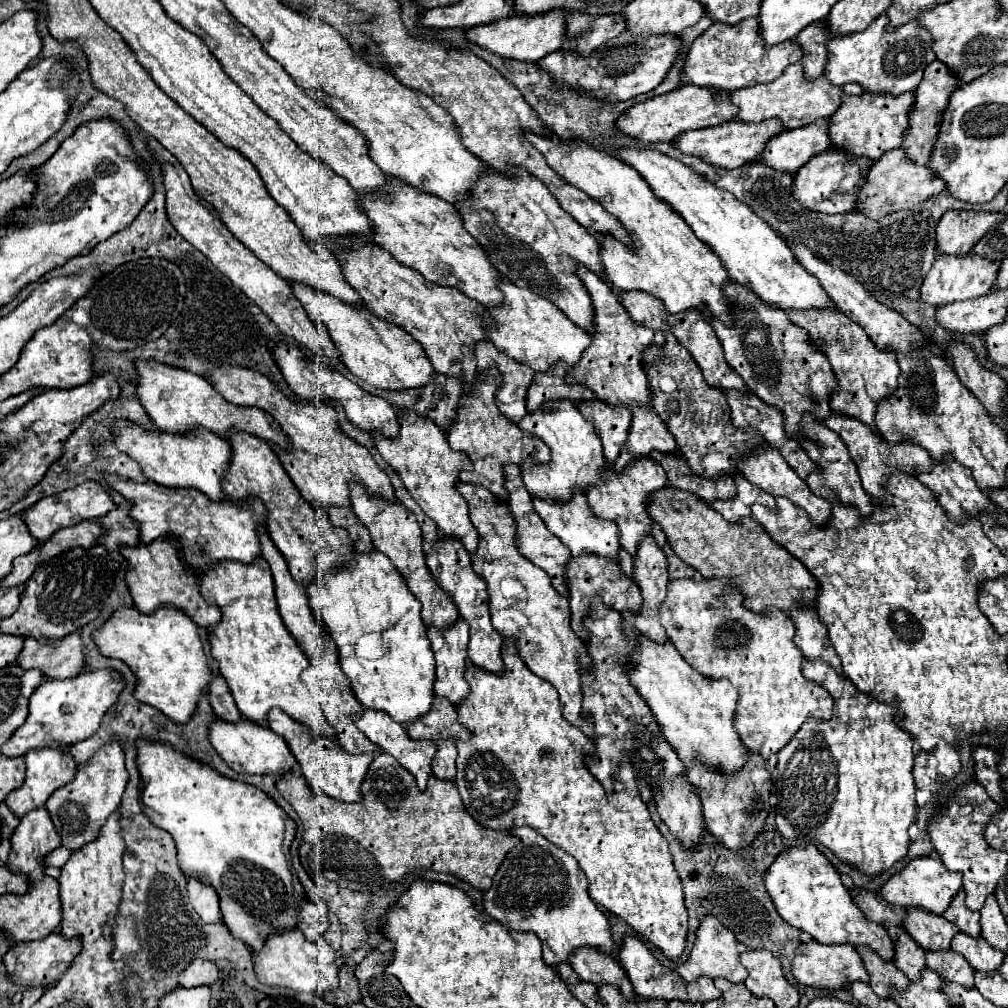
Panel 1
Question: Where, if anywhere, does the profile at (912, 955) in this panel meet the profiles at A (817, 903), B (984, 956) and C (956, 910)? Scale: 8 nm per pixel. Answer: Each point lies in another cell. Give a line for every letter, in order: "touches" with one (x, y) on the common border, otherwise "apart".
A: touches (892, 942)
B: apart
C: apart

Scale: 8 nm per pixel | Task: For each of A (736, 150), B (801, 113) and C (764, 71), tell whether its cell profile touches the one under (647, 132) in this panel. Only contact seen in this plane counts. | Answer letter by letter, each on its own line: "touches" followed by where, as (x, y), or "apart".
A: touches (702, 128)
B: touches (732, 105)
C: touches (706, 86)

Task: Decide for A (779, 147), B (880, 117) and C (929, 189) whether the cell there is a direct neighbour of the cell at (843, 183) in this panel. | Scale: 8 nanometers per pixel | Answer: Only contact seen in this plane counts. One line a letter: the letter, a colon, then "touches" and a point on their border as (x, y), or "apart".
A: touches (811, 158)
B: touches (846, 153)
C: touches (857, 193)

